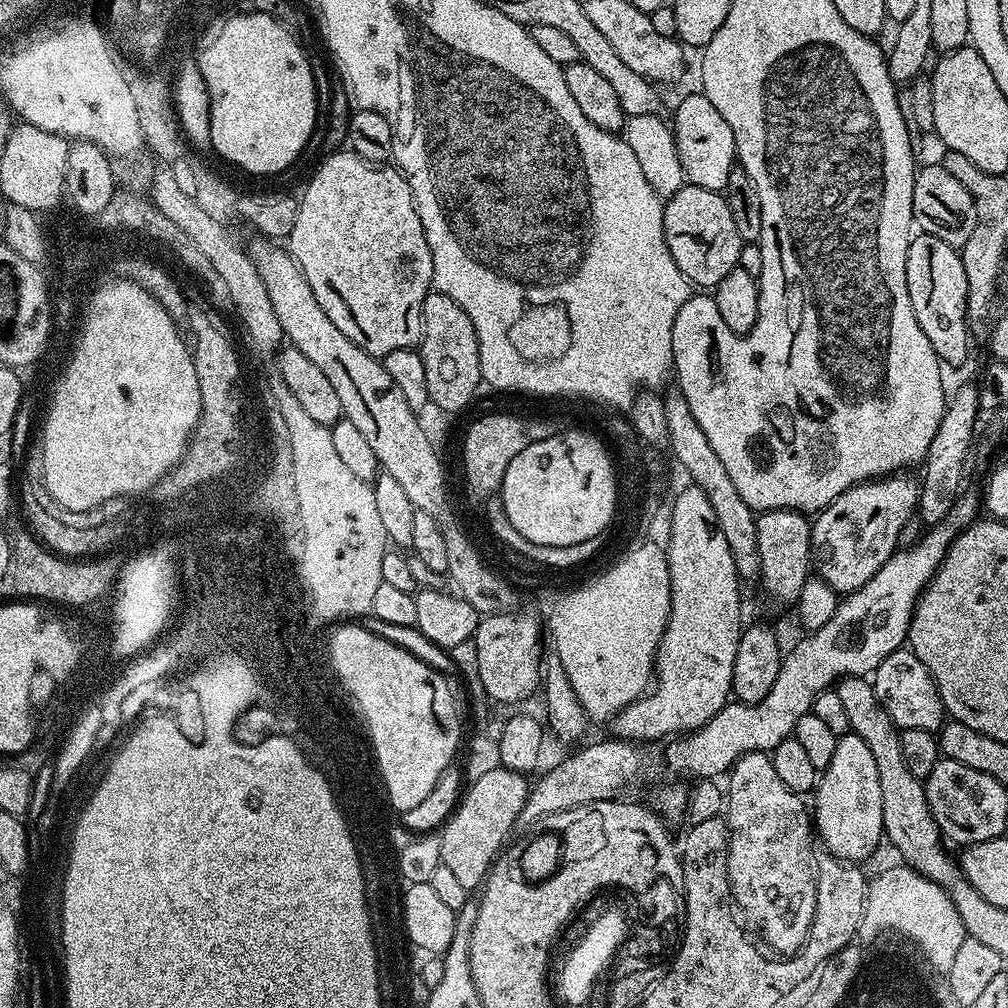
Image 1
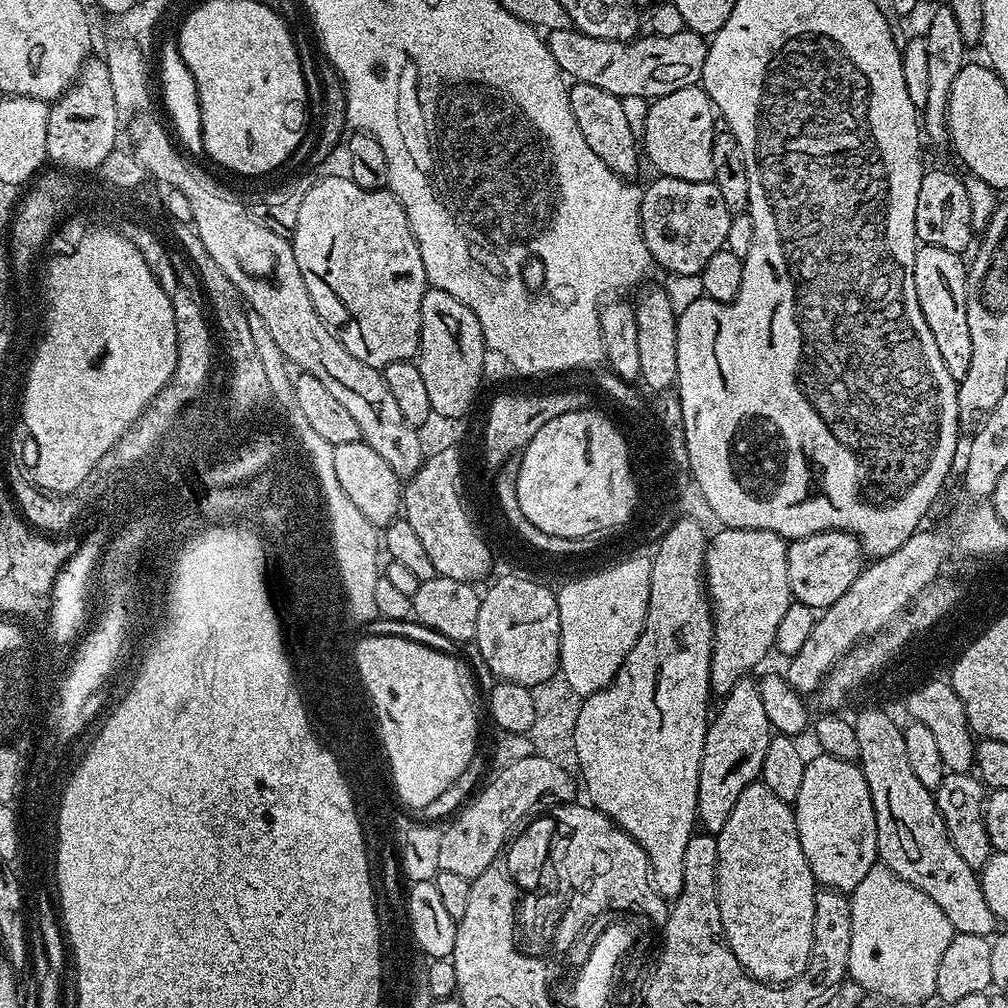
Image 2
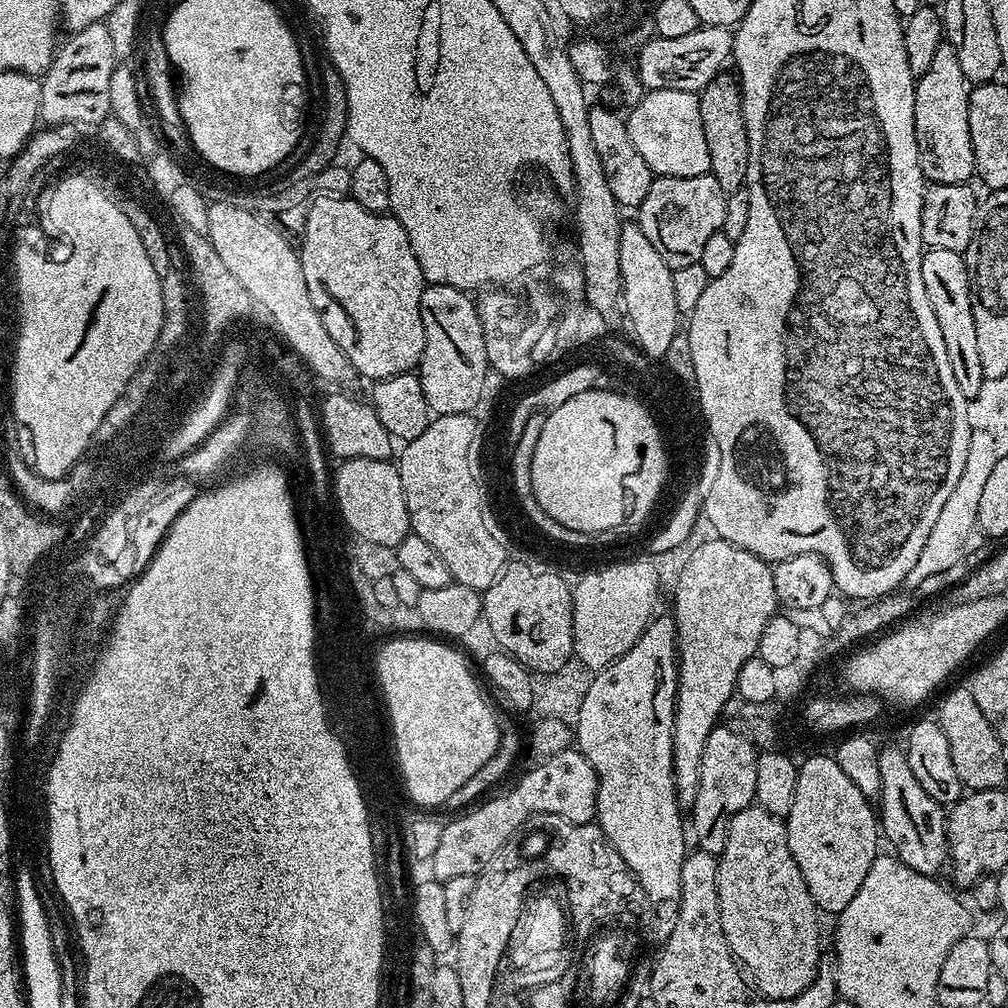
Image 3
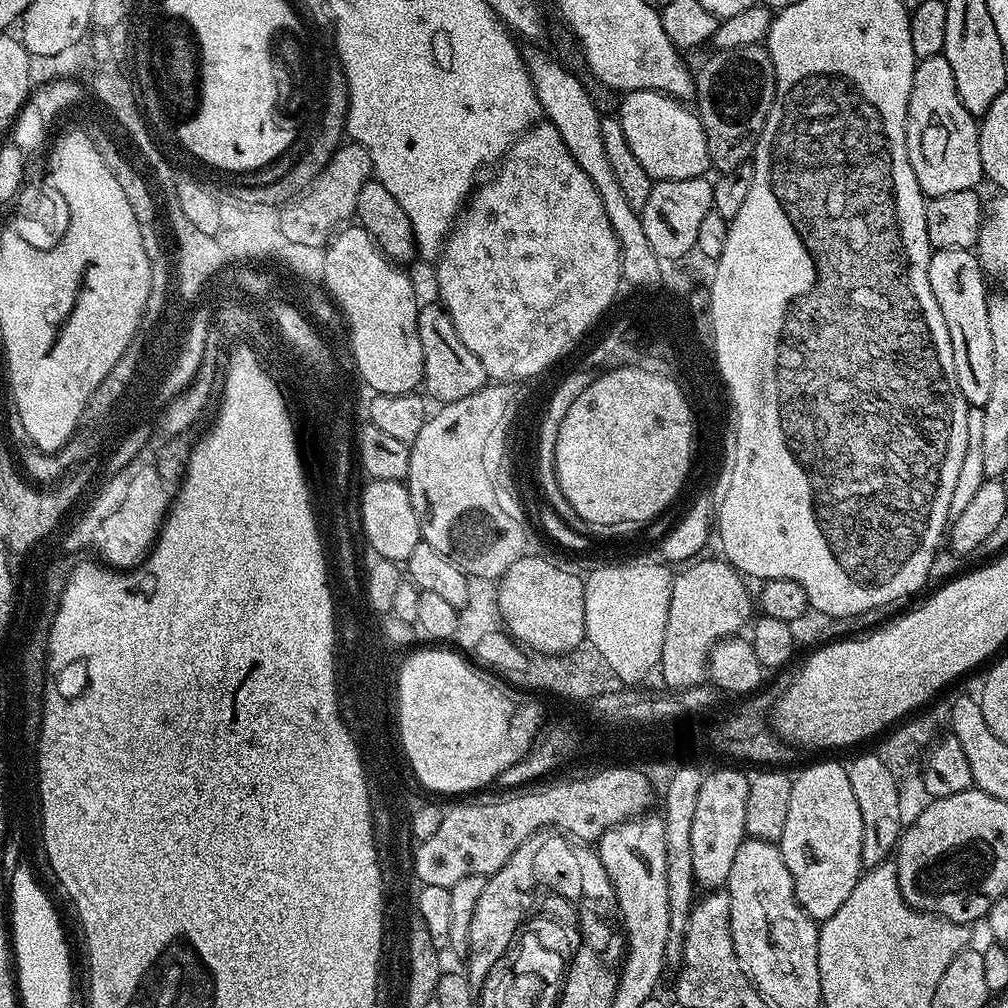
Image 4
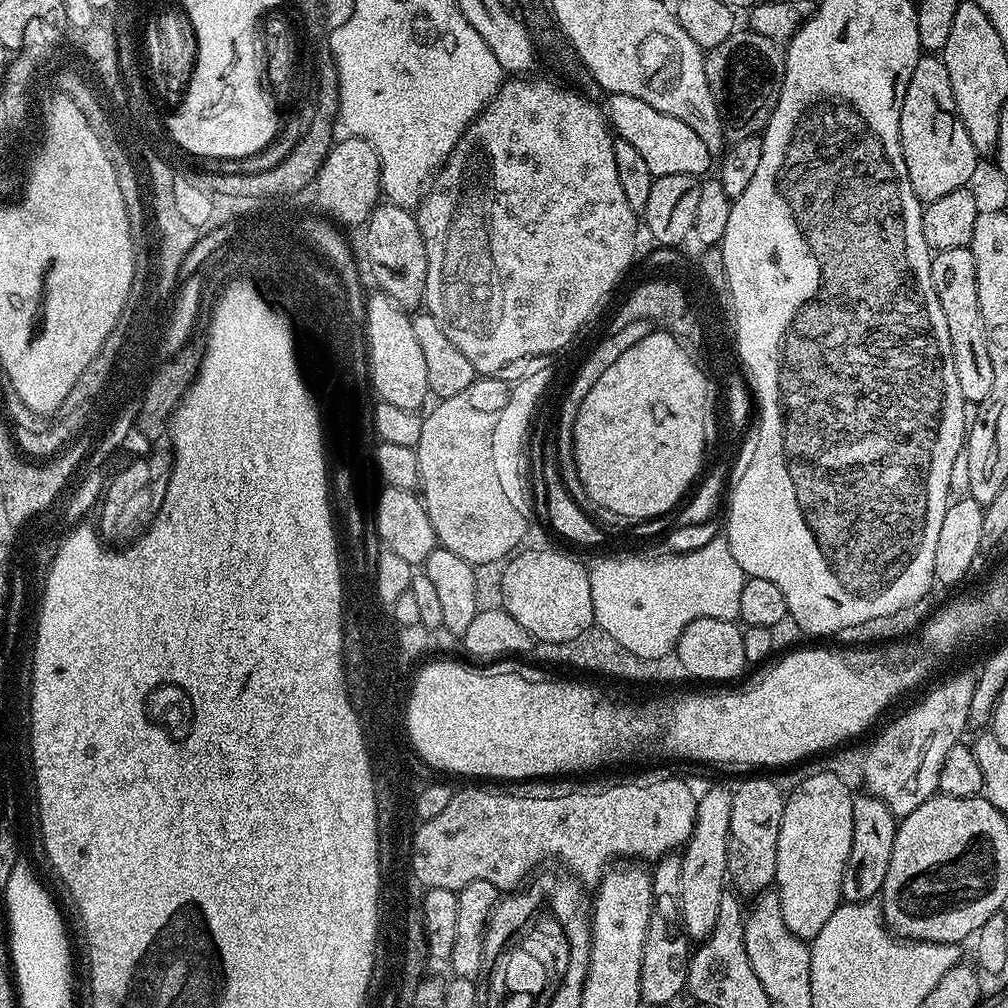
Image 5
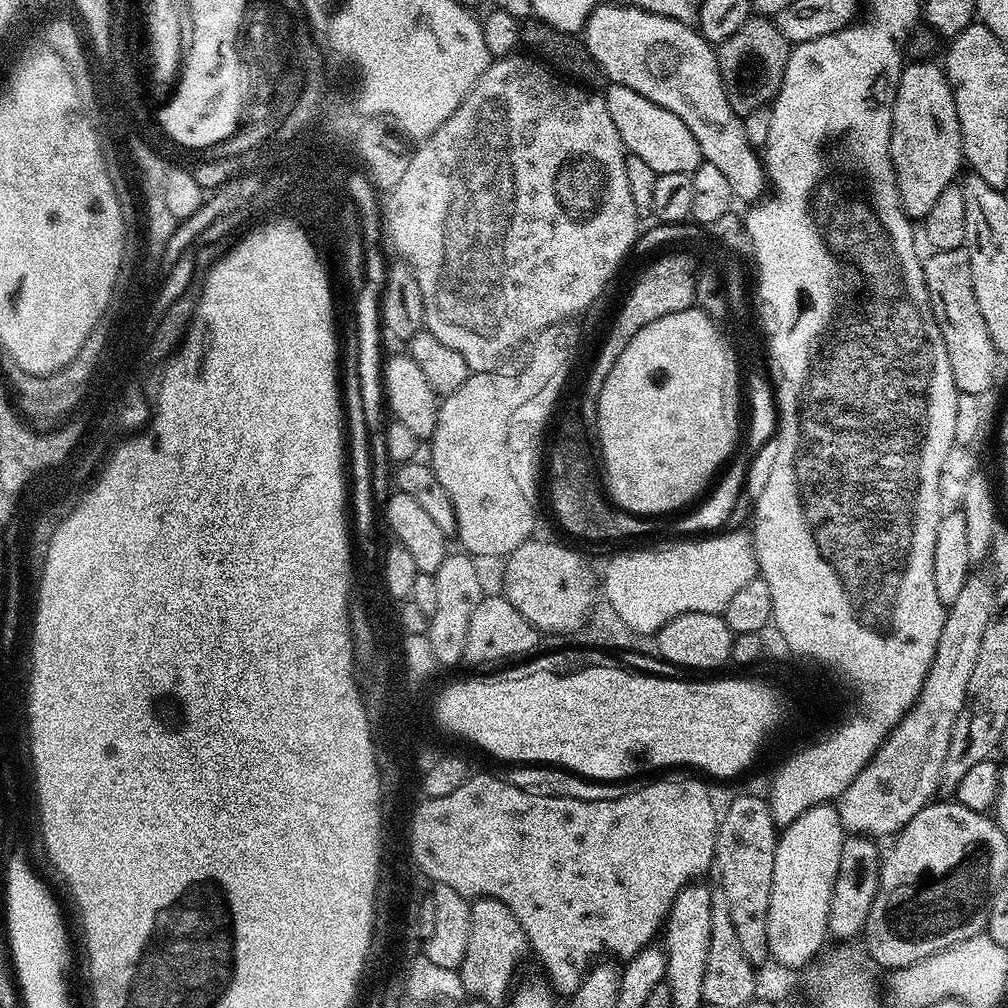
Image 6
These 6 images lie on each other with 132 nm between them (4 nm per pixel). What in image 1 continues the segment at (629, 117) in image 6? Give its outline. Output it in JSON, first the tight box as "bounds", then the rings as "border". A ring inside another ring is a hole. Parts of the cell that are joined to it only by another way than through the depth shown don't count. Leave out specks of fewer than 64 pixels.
{"bounds":[670,94,737,193],"border":[[[702,94],[688,96],[676,108],[676,117],[670,120],[672,137],[676,139],[678,158],[687,183],[697,184],[706,190],[723,193],[728,187],[732,169],[737,167],[736,143],[726,118],[714,110],[714,102]]]}

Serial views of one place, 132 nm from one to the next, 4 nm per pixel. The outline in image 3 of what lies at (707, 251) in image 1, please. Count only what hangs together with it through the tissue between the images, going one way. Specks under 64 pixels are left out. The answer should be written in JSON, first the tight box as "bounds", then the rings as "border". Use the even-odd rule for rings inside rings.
{"bounds":[638,174,727,270],"border":[[[710,174],[694,178],[656,176],[639,206],[638,223],[642,234],[650,238],[654,250],[666,258],[673,270],[679,270],[700,263],[702,246],[706,246],[715,232],[721,231],[726,218],[727,201],[722,186],[718,186],[718,178]]]}

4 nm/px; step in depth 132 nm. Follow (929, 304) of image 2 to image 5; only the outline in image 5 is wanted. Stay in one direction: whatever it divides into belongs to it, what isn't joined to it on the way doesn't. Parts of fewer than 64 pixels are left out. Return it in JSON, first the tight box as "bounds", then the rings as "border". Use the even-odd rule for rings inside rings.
{"bounds":[932,247,994,404],"border":[[[971,247],[942,250],[932,258],[932,285],[938,294],[938,306],[946,314],[946,330],[950,330],[950,346],[954,354],[954,370],[958,370],[958,386],[962,386],[965,400],[979,404],[990,394],[994,370],[986,350],[986,334],[982,314],[978,310],[978,282],[974,270]]]}

